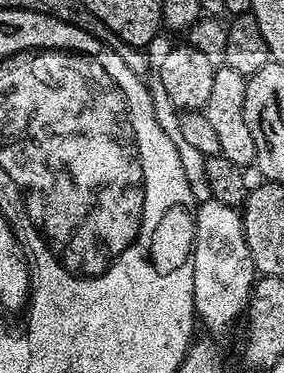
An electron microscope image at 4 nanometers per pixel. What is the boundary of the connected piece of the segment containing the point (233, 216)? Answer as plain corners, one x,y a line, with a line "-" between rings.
209,199
207,202
200,204
196,208
195,218
193,221
193,309
196,318
209,331
225,331
237,318
244,316
246,314
247,308
249,306
250,299
253,295
254,284
257,283
259,279
259,272
255,264
253,264
253,258
251,257
251,249
247,249
247,241
245,240
245,221
242,212
235,207
228,207
223,205
218,201
218,199

